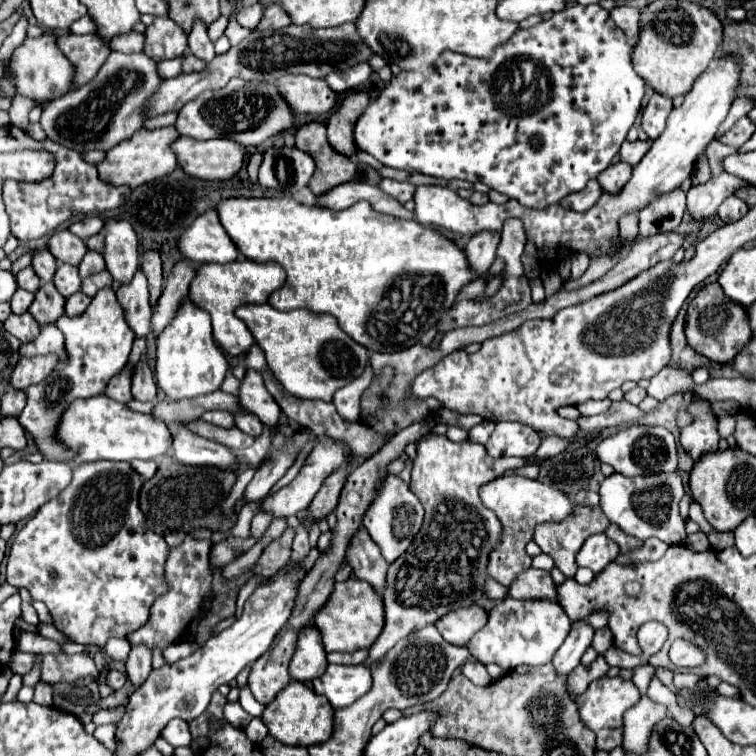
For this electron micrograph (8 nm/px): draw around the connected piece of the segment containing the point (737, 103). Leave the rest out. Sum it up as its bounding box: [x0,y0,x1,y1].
[717,97,755,135]

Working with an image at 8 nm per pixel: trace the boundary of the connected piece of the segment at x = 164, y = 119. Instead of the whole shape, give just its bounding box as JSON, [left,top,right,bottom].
[146,112,176,128]

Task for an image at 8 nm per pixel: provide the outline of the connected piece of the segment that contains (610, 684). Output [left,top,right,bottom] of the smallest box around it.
[576,678,640,752]

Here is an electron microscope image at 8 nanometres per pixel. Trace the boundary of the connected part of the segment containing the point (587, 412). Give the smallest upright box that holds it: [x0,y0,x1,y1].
[578,400,606,416]

